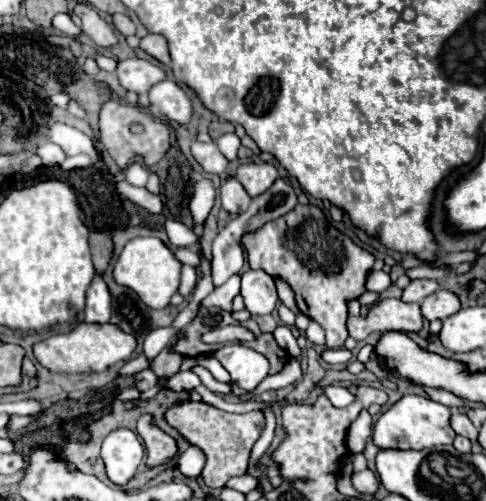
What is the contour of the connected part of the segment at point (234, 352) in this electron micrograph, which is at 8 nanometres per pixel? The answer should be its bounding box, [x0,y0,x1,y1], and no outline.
[212,344,268,392]

